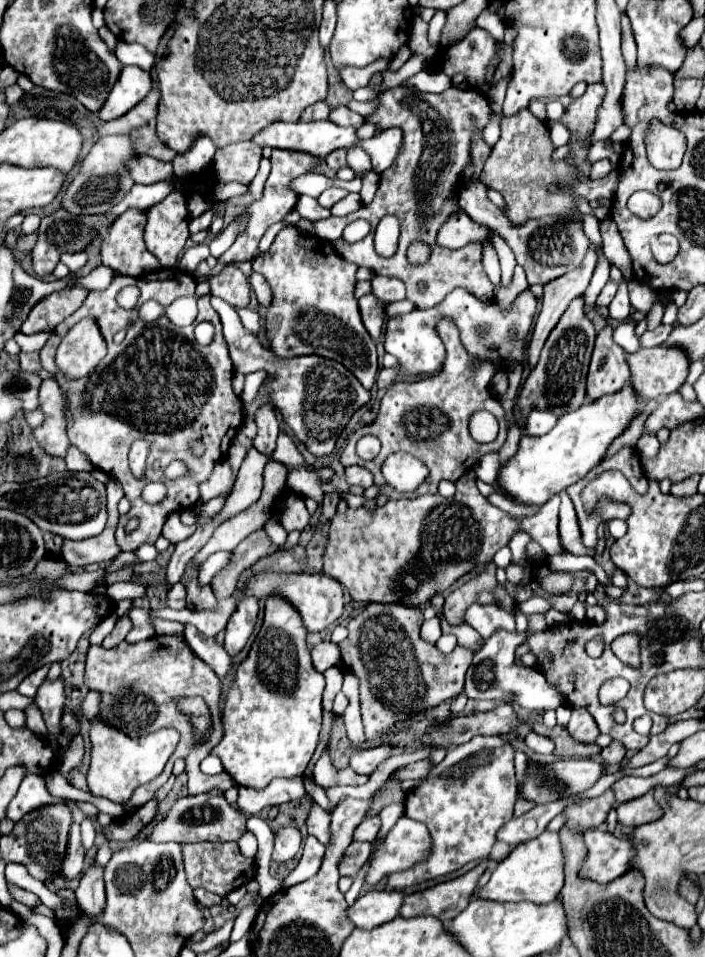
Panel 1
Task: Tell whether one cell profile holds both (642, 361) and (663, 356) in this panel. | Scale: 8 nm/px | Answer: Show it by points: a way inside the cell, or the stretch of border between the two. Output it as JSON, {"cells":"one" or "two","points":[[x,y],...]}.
{"cells":"one","points":[[653,367]]}

